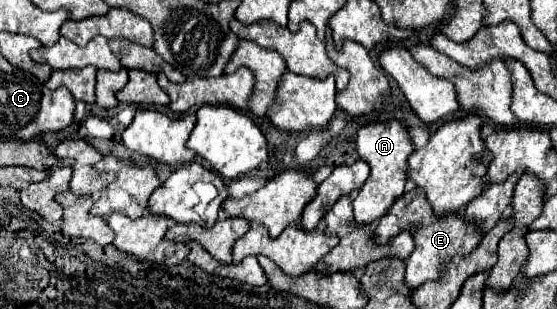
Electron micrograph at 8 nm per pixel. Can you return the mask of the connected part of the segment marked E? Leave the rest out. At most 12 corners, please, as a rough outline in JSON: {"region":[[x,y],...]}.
{"region":[[420,189],[378,221],[374,243],[406,229],[416,249],[404,285],[440,279],[482,235],[460,213],[434,217]]}

